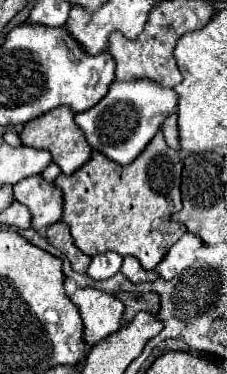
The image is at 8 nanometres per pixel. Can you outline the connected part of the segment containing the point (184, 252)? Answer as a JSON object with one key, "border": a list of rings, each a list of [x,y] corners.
{"border":[[[184,233],[176,245],[172,245],[168,249],[168,253],[164,255],[164,259],[156,265],[156,271],[160,277],[164,277],[166,281],[170,281],[174,275],[182,273],[186,267],[190,267],[196,261],[196,251],[202,247],[202,241],[192,235],[192,233]]]}

